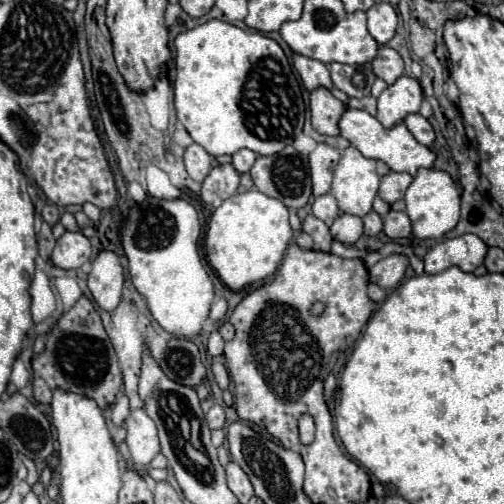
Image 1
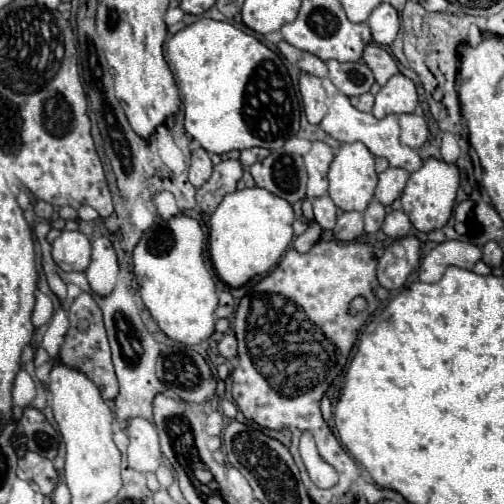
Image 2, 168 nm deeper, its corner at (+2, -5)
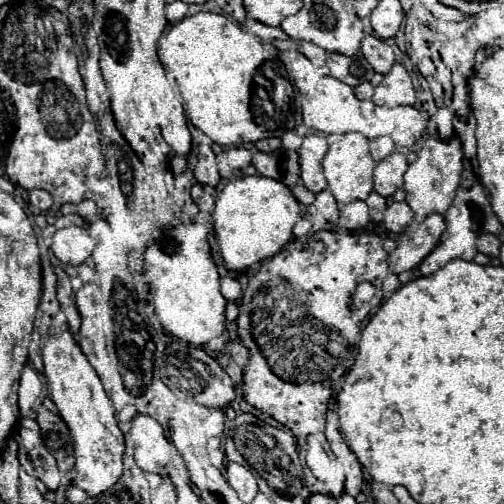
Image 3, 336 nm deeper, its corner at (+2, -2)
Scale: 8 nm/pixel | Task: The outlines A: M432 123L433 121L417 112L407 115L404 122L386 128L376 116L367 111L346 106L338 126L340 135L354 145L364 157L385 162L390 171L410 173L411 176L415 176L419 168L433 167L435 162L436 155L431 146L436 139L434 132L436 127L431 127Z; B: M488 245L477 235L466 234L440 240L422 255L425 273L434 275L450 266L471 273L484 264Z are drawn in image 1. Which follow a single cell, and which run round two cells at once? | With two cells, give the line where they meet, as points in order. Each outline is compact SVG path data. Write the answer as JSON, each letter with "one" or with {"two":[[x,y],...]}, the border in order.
{"A":{"two":[[404,121],[408,131],[419,142],[430,147]]},"B":"one"}

